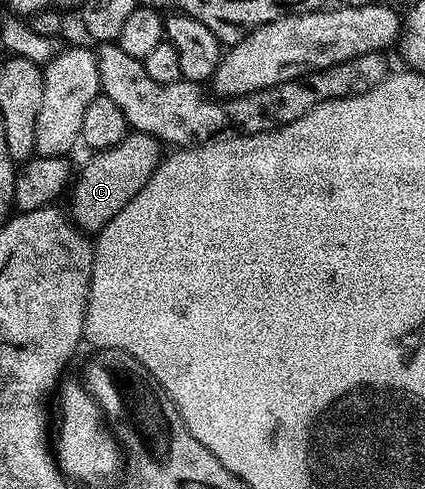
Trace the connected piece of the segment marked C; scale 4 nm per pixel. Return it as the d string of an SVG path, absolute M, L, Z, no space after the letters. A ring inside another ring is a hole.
M129 131L128 136L122 138L118 146L97 151L93 155L96 157L81 172L79 169L74 180L74 218L85 233L99 233L100 229L106 226L106 222L110 222L110 218L114 218L114 214L118 214L118 210L122 210L122 206L126 206L126 202L130 202L130 198L134 198L134 194L138 194L142 186L146 186L146 182L150 182L150 174L154 174L162 159L160 148L162 149L161 141L155 136L145 132Z

